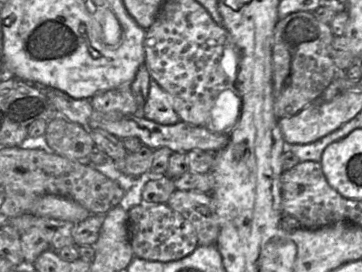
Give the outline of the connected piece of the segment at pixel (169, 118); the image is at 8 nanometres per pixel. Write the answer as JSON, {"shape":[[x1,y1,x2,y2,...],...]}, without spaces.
{"shape":[[152,78,148,98,142,109,142,115,163,125,173,125,180,120,168,93]]}

